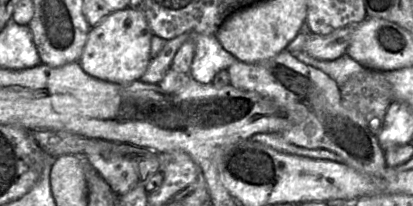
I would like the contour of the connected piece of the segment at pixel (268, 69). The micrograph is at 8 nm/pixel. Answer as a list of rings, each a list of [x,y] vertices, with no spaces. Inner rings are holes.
[[[285,50],[255,63],[236,60],[227,71],[229,84],[235,88],[256,92],[287,111],[292,126],[271,134],[280,134],[286,142],[298,147],[333,152],[344,164],[360,173],[372,177],[383,175],[387,166],[377,137],[368,130],[359,111],[342,103],[339,87],[328,75],[301,63]]]

